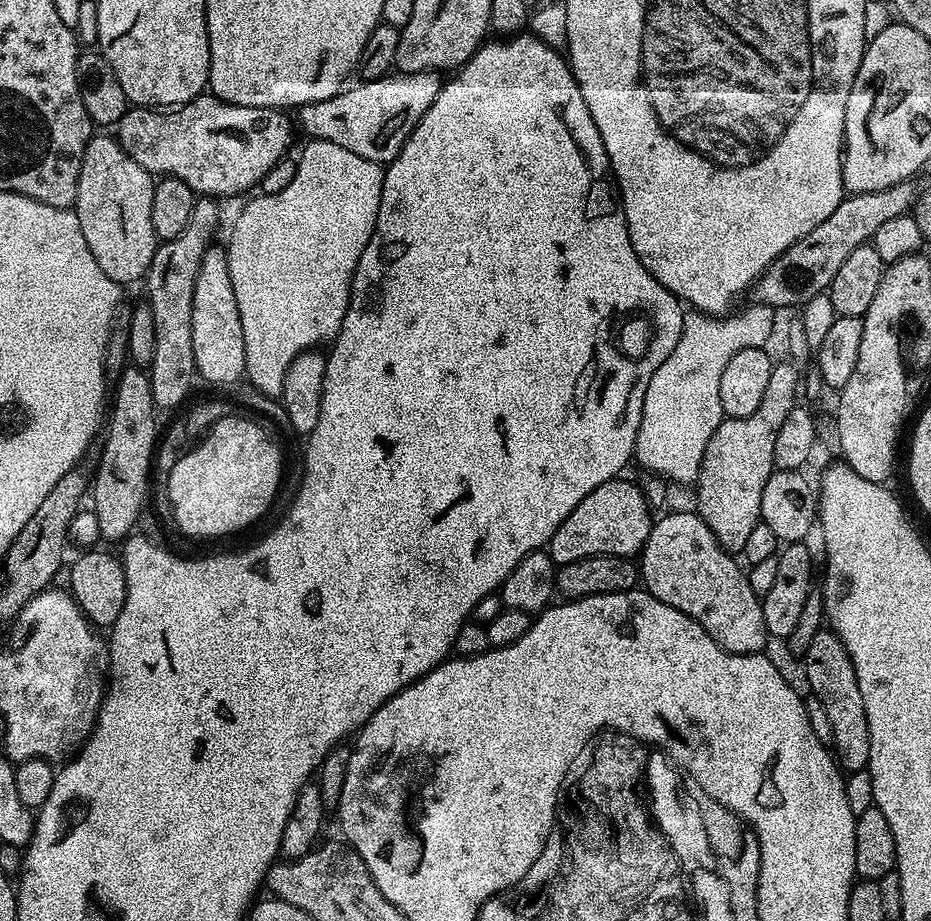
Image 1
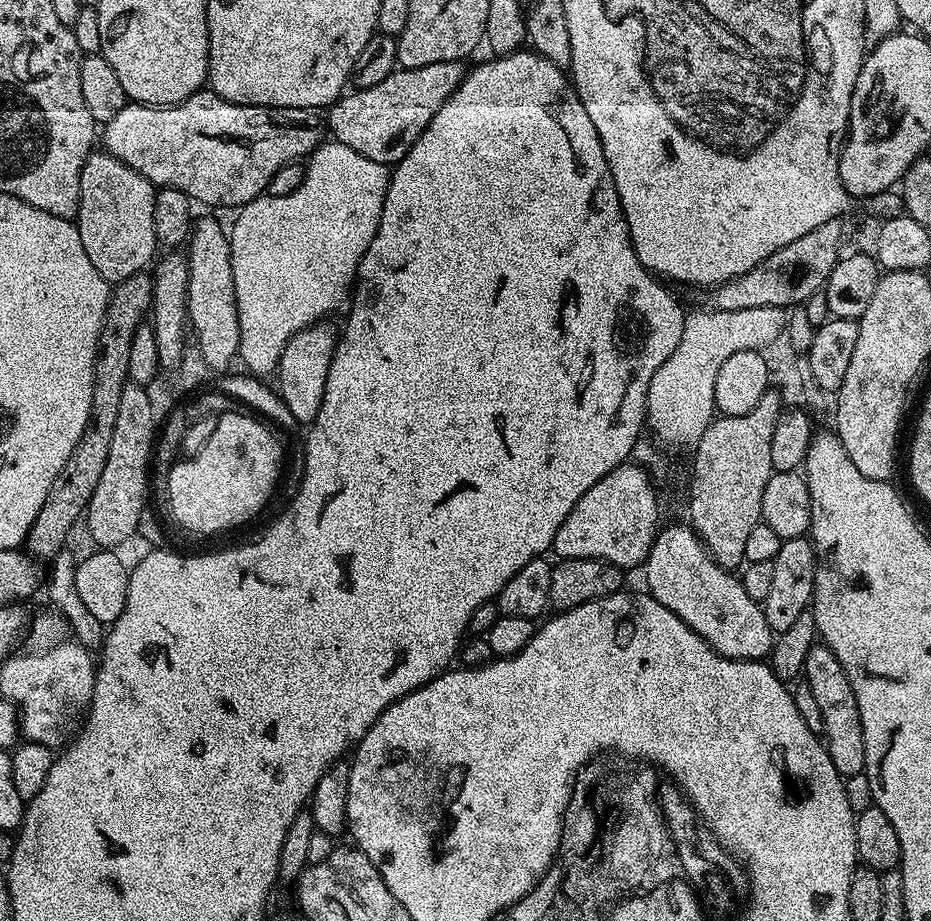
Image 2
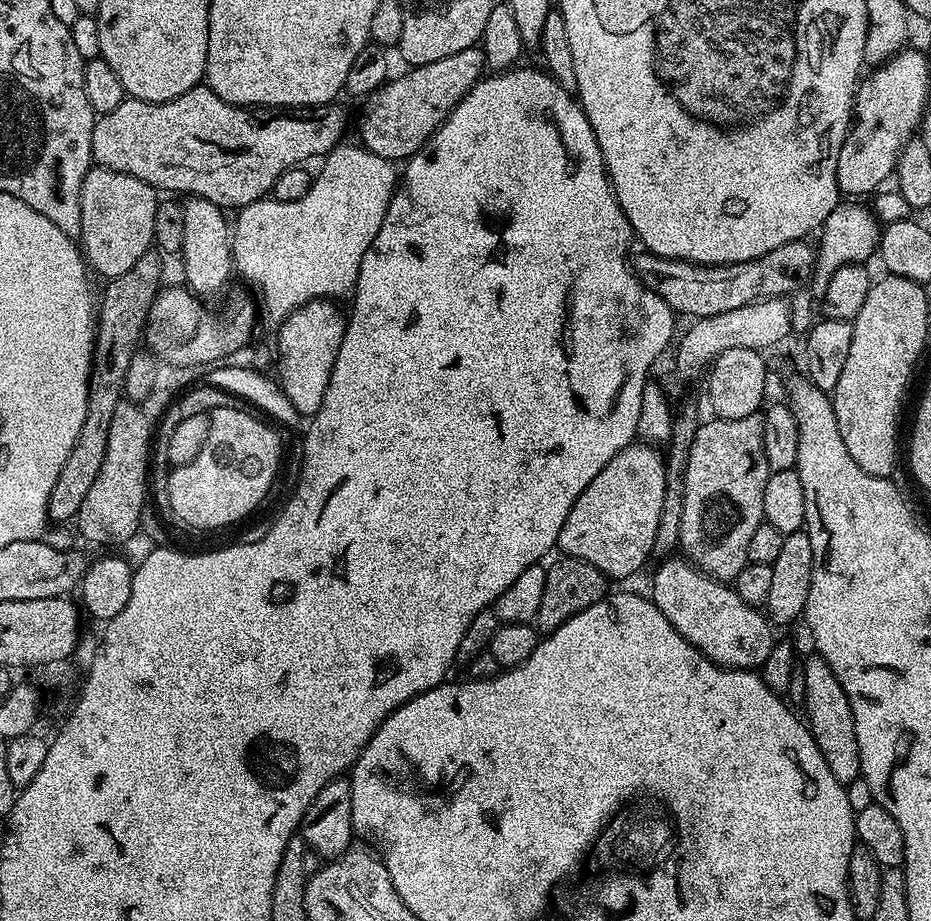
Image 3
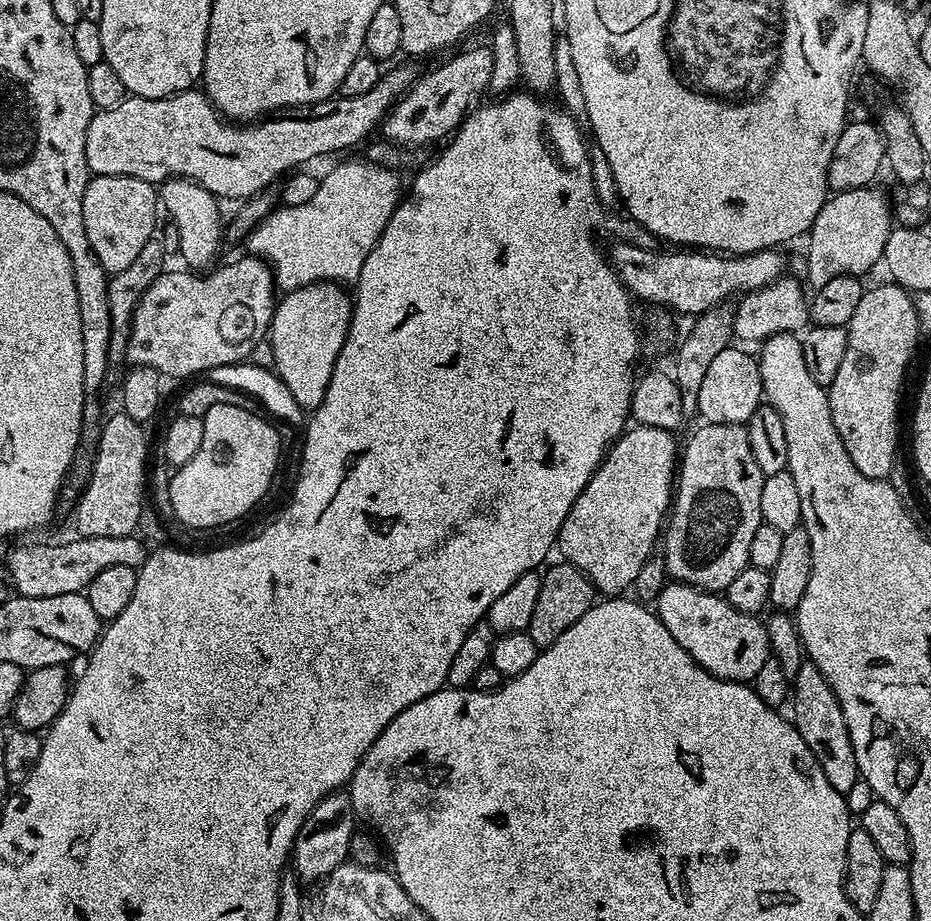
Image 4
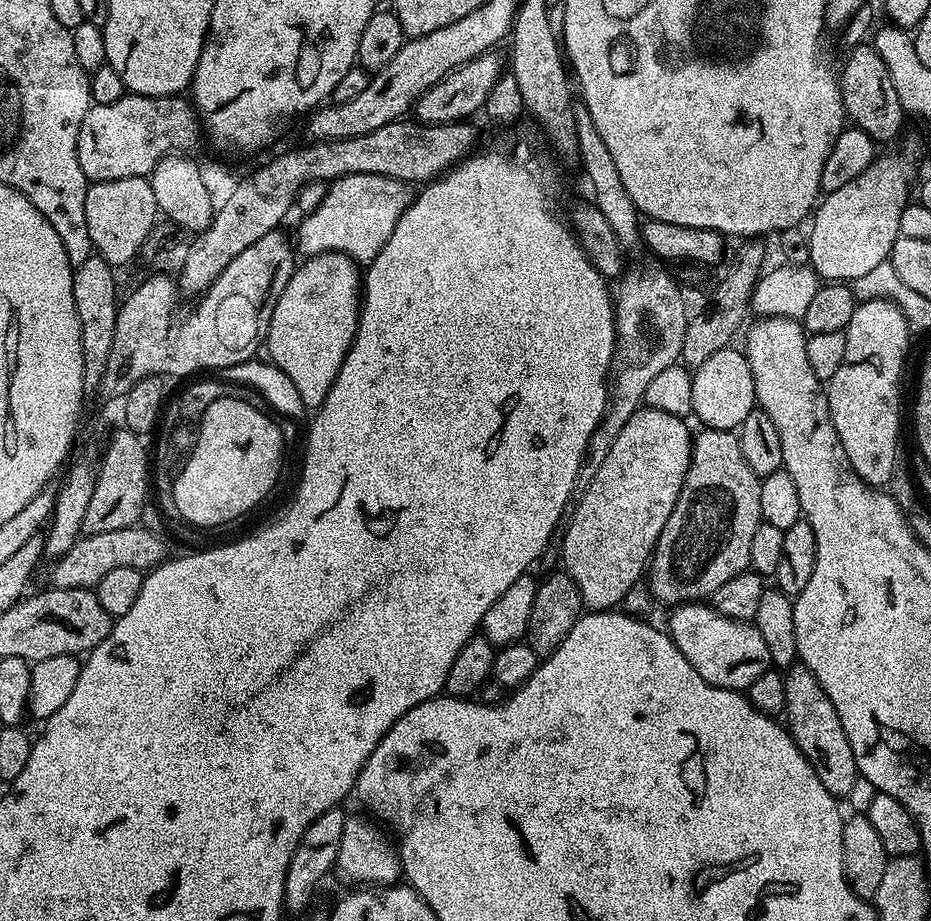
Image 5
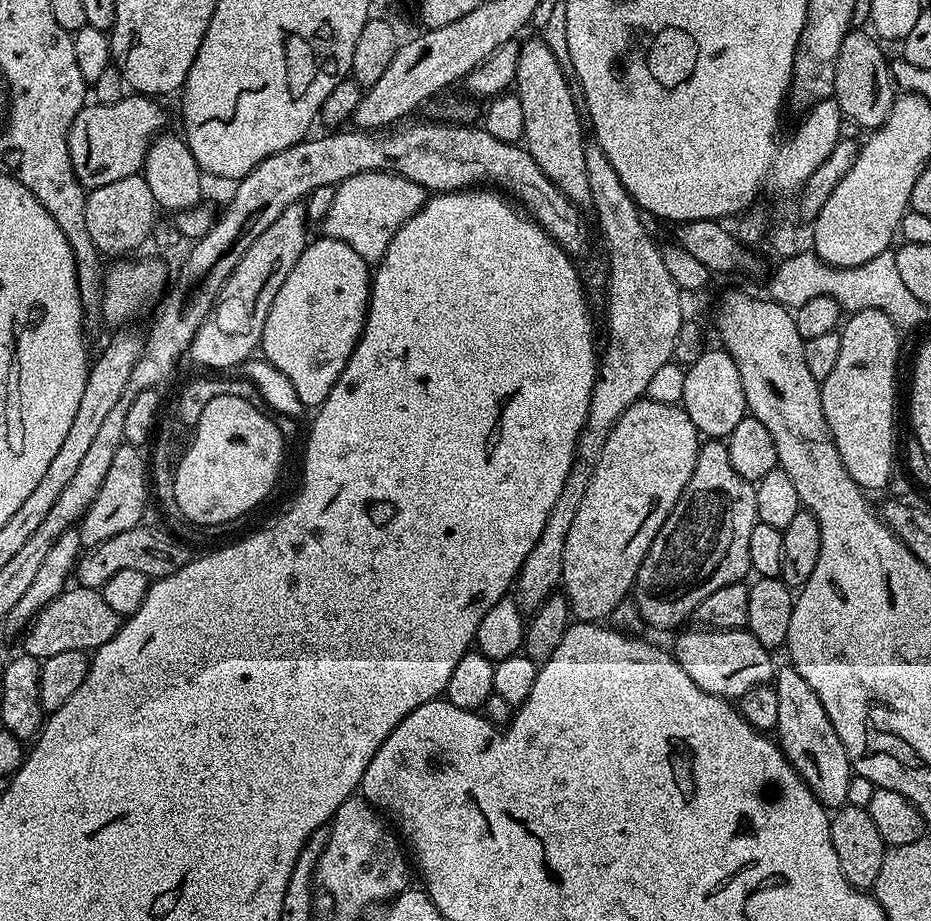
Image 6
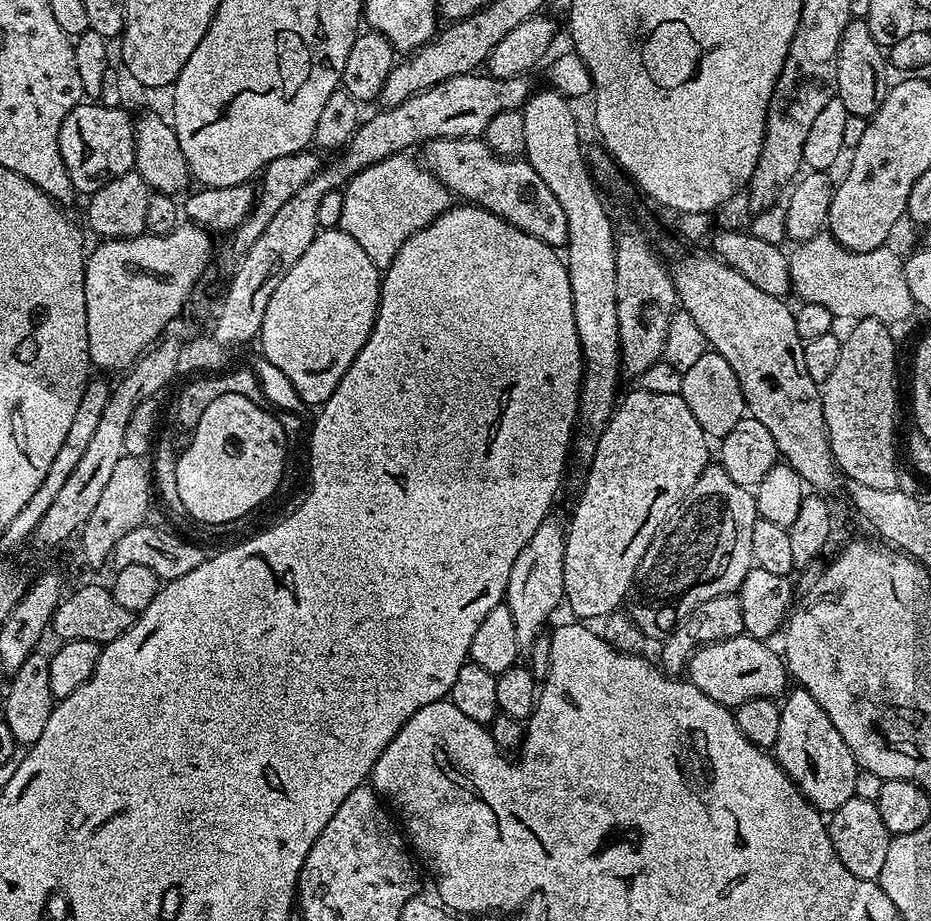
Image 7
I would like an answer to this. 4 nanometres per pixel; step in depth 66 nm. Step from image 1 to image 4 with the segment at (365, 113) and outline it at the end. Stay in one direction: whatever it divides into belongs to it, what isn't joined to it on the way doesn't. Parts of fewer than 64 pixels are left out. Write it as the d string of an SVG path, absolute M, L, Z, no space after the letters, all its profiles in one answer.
M484 46L468 48L450 57L445 64L430 69L425 76L424 73L417 75L411 88L384 117L383 139L407 150L451 137L462 121L485 99L483 96L490 86L490 70L494 70L494 54L491 47Z

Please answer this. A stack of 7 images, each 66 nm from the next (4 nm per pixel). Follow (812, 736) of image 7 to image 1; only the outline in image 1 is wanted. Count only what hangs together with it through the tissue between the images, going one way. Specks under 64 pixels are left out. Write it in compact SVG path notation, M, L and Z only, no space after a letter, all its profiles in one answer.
M821 630L810 641L810 646L803 652L802 662L804 662L804 676L808 679L811 695L816 696L817 700L822 704L823 709L826 710L826 715L830 718L830 725L833 726L833 740L831 747L834 749L834 755L843 771L850 772L863 772L867 769L870 762L870 726L866 726L866 706L862 706L862 694L858 691L858 678L854 674L854 666L850 662L850 656L846 654L846 650L842 646L842 642L836 636L836 633L831 630Z

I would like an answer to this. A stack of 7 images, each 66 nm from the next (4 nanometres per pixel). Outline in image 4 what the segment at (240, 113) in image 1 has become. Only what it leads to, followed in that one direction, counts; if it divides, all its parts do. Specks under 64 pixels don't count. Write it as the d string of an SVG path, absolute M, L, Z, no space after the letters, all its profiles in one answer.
M400 64L389 72L387 69L378 83L366 94L357 96L337 94L327 100L320 100L317 104L297 106L283 114L272 114L259 122L248 122L243 126L221 116L207 95L195 87L157 100L129 95L118 106L114 106L114 110L99 110L93 115L90 130L86 130L88 171L92 176L142 178L142 182L150 182L154 186L163 184L165 180L183 178L201 184L203 188L210 190L213 196L224 202L250 200L253 196L261 195L267 189L264 188L267 184L276 179L279 181L285 174L301 166L308 166L311 160L316 160L319 156L328 156L331 152L344 152L355 144L363 145L369 139L367 136L375 128L377 131L383 125L388 111L411 88L417 75L417 69L412 69L408 64Z

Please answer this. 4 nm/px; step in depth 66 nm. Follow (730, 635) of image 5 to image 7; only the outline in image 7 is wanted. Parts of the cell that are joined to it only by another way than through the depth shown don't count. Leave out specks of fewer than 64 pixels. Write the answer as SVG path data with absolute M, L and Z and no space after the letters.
M747 634L703 645L696 649L689 660L687 675L691 683L696 684L702 694L706 694L706 698L725 706L737 706L750 699L779 697L785 691L786 665L777 653L775 656L767 648L768 646L765 641L755 640Z

